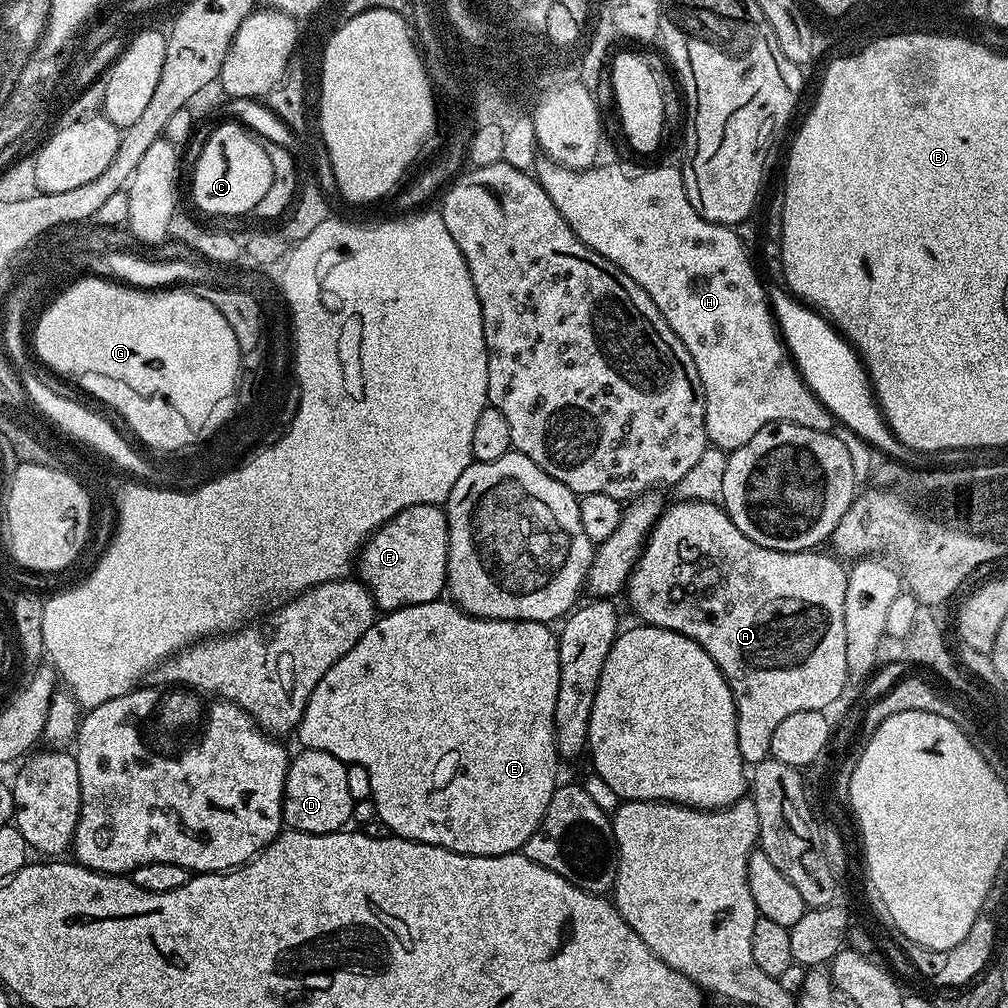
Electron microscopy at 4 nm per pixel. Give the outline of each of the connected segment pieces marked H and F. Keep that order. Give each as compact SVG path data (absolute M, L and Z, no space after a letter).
M540 158L534 165L534 175L576 237L590 246L590 250L602 254L602 258L614 262L622 274L630 274L630 278L650 294L650 302L658 306L670 330L674 330L686 350L690 350L690 358L694 358L694 366L698 366L704 387L704 425L709 441L715 447L717 444L723 450L731 450L750 442L767 424L785 422L832 432L834 417L813 394L796 367L778 331L769 293L764 293L752 256L738 240L735 227L710 222L690 206L684 174L679 167L648 168L631 176L616 164L602 164L577 170Z
M419 504L399 512L364 543L358 557L358 579L368 587L381 613L393 612L406 606L441 599L448 582L448 514L439 504Z

